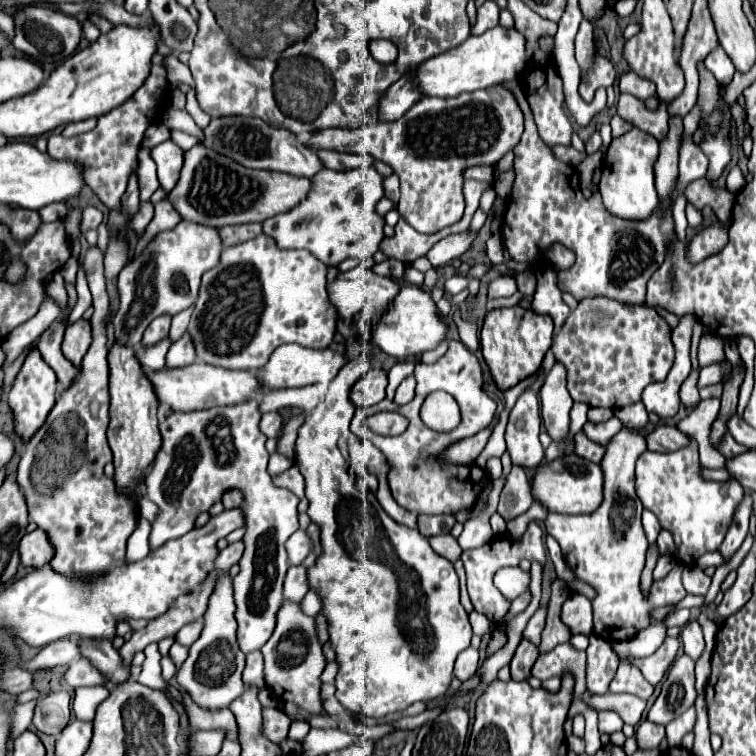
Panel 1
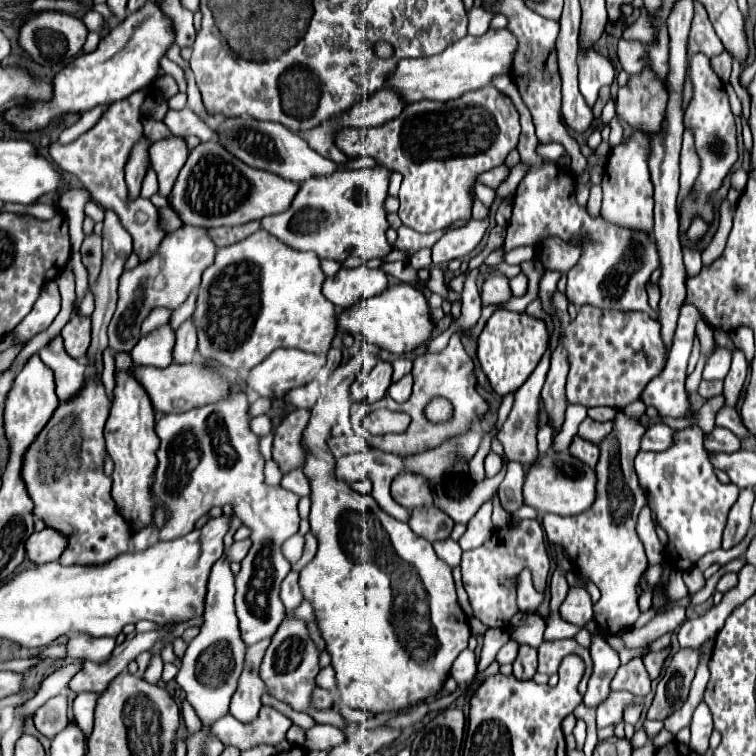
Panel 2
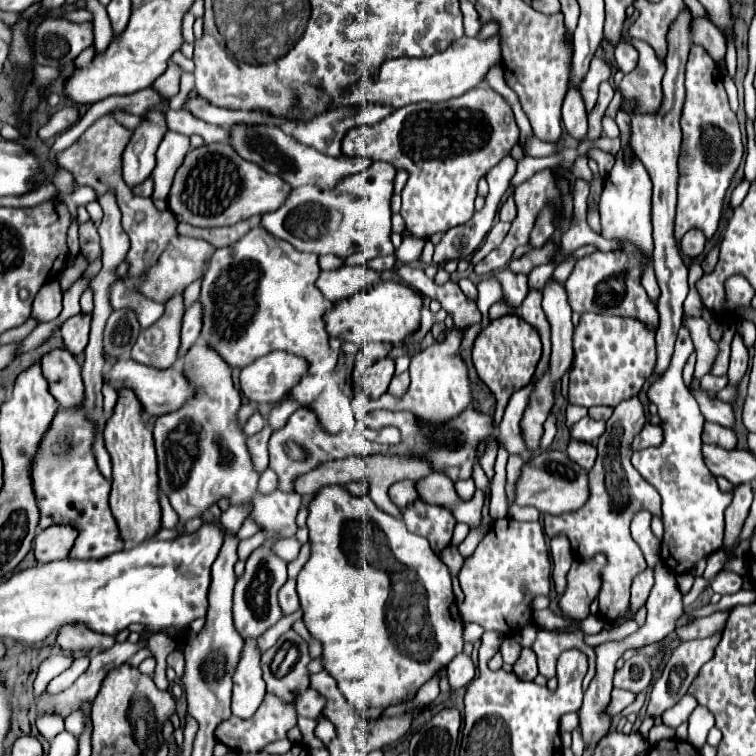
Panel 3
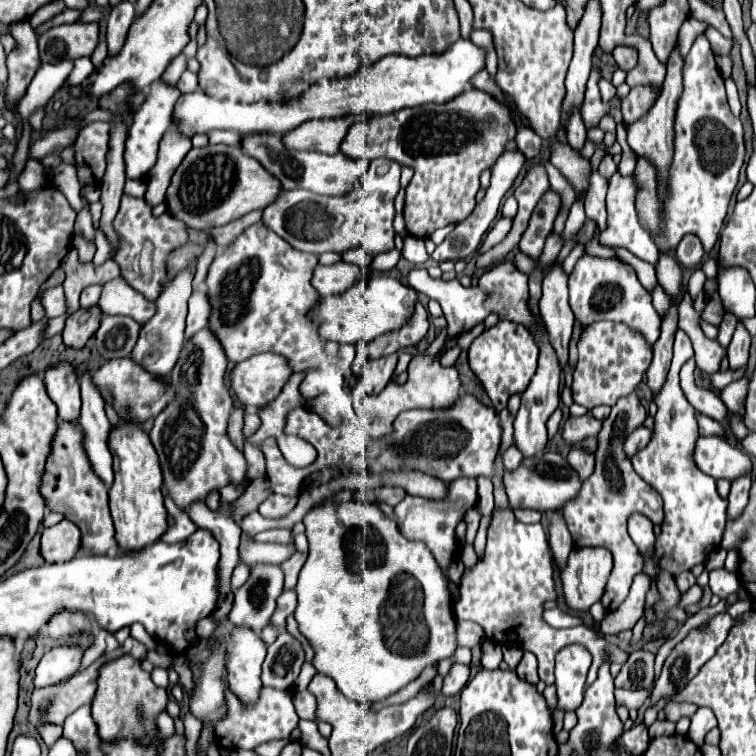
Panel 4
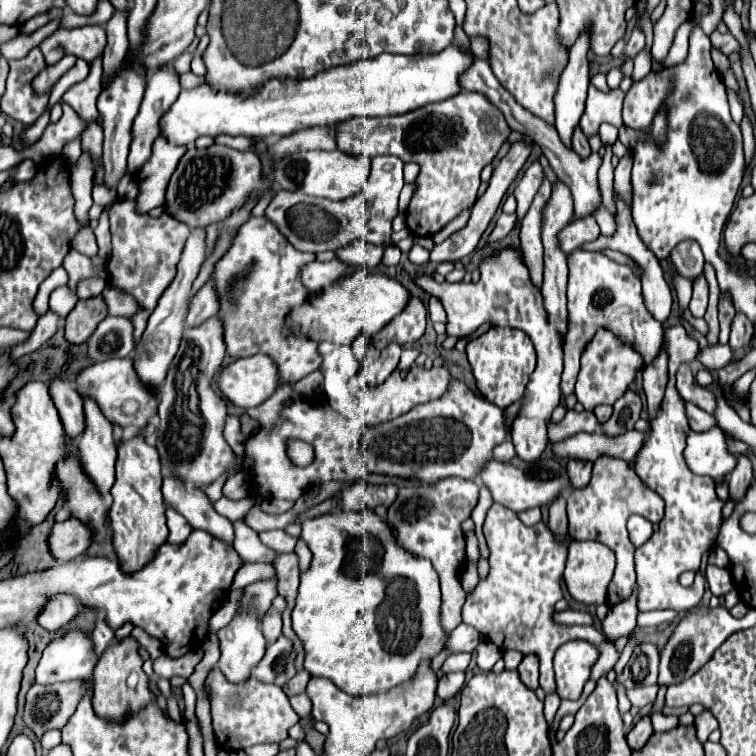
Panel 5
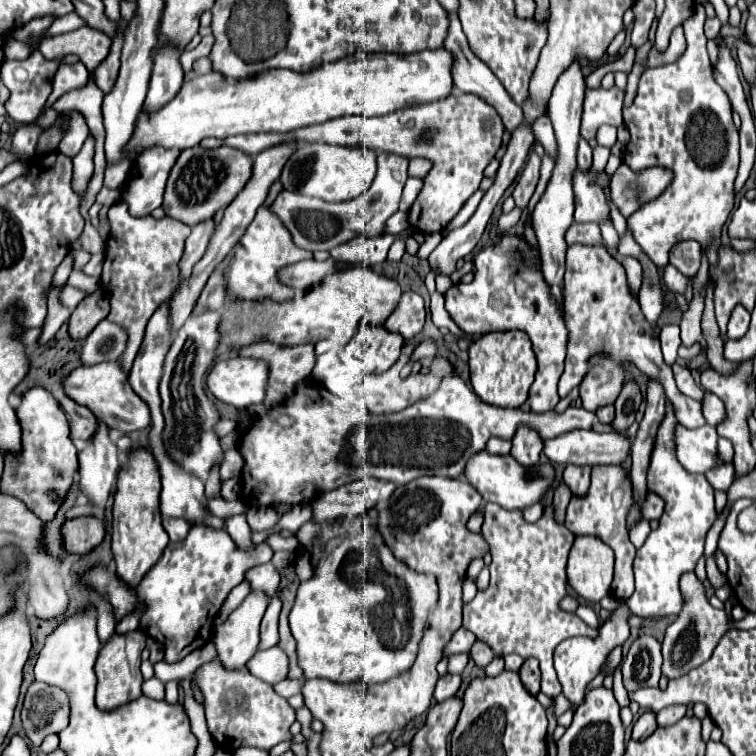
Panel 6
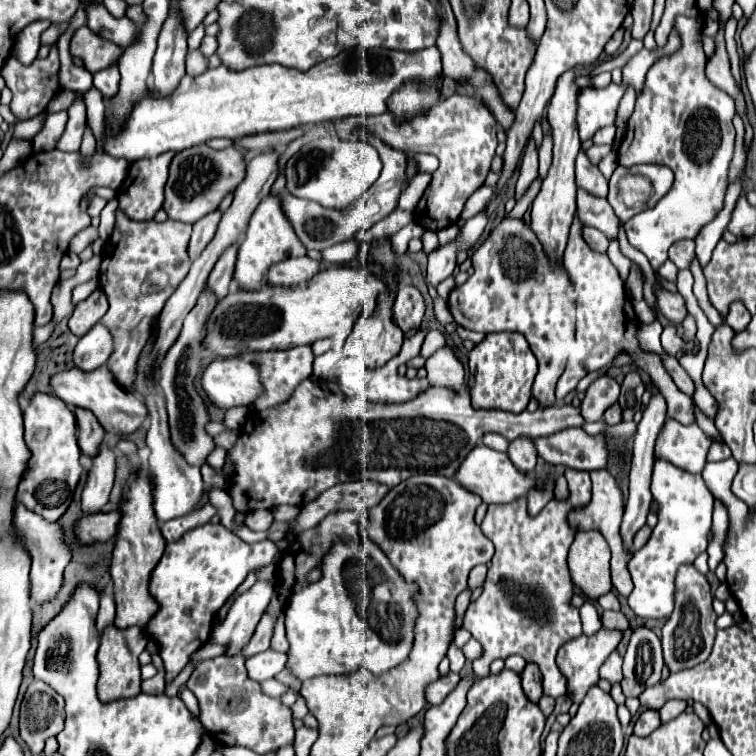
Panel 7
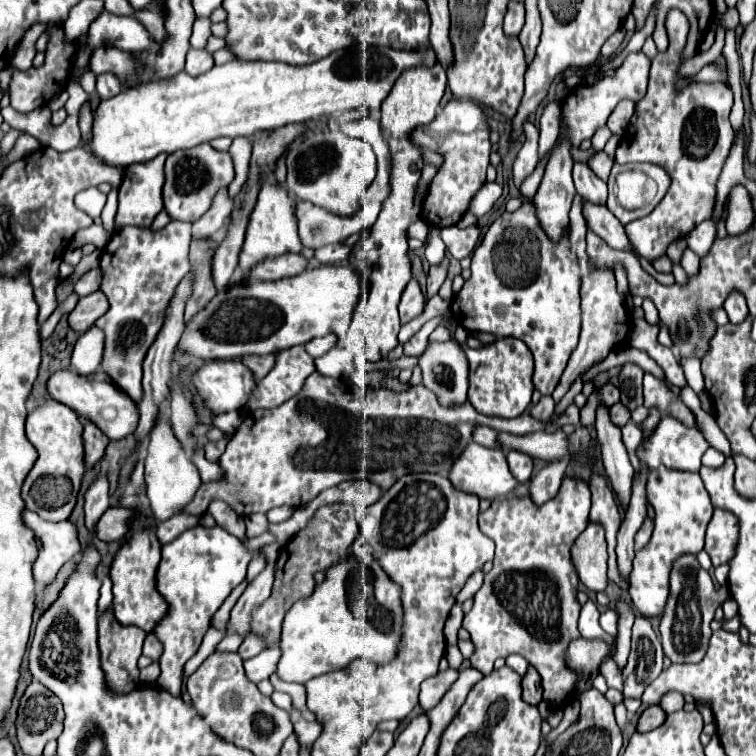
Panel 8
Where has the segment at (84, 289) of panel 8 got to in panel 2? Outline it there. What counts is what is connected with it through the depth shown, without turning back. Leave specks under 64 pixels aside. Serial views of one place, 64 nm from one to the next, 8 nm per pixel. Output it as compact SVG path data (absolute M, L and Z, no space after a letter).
M52 280L44 284L44 290L40 292L40 298L36 300L32 312L24 318L24 322L20 322L20 326L16 326L14 330L16 342L26 342L38 332L46 330L52 324L52 320L58 316L58 312L60 312L60 294L56 282Z

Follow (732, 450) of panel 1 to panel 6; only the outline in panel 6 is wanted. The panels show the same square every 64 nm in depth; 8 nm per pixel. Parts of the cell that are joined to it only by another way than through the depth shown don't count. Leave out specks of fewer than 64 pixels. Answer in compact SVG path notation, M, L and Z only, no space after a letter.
M574 244L566 252L564 275L564 319L570 330L566 368L558 382L558 396L566 398L576 388L584 374L592 368L594 356L604 356L614 362L632 362L650 380L658 380L664 388L666 400L676 410L676 420L686 428L704 426L706 420L700 410L700 402L680 394L676 388L672 368L664 362L660 342L652 336L652 324L648 324L638 306L638 298L630 292L624 268L612 260L602 246Z

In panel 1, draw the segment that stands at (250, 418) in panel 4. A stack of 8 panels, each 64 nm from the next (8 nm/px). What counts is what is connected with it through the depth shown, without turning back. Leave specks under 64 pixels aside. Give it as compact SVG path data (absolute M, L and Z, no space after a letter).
M276 412L262 414L262 420L260 420L260 432L262 432L264 436L268 436L268 438L278 438L280 428L282 428L282 418L280 418Z

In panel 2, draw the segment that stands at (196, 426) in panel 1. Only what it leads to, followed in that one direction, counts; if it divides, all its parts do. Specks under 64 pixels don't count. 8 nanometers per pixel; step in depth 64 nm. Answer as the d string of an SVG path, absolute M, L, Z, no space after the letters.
M232 390L220 402L192 408L182 414L166 414L156 422L156 434L160 438L158 448L158 468L154 476L152 494L160 498L172 512L172 518L160 530L160 540L174 540L190 530L194 530L194 522L207 514L215 506L232 506L236 516L252 530L250 540L254 542L246 558L242 560L242 570L236 576L236 616L240 622L240 634L246 646L252 646L268 636L272 636L280 622L284 620L286 608L280 602L280 584L290 572L290 562L282 556L282 542L298 532L298 500L290 490L284 488L270 488L264 484L264 460L258 452L258 436L250 430L250 416L248 416L248 398L244 392Z

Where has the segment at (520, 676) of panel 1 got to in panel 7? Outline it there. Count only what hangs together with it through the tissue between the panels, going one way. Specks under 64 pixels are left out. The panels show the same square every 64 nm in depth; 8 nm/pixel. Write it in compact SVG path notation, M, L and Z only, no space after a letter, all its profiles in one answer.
M526 664L522 676L522 688L524 694L528 696L530 702L538 702L542 696L542 678L540 678L540 670L536 664Z

